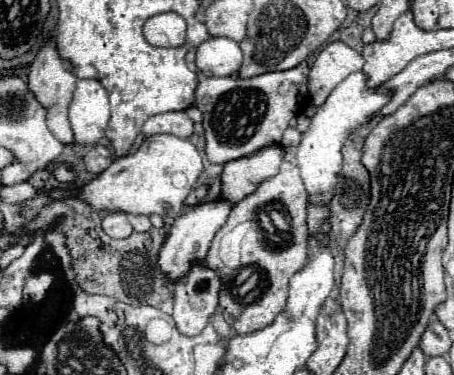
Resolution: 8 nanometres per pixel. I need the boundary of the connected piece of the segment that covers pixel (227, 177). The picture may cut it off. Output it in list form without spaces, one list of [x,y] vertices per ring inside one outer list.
[[[278,145],[264,147],[254,157],[242,157],[228,161],[222,171],[222,195],[232,203],[238,203],[250,195],[256,185],[278,173],[284,151]]]

